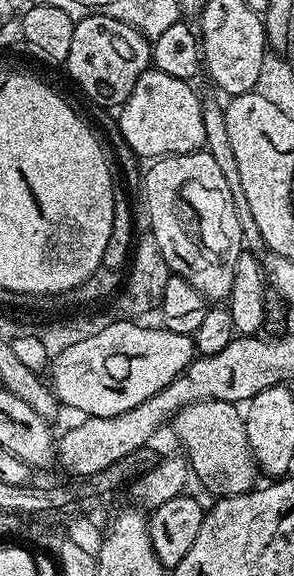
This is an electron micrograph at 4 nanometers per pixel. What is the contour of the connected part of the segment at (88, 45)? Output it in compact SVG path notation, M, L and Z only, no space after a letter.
M84 16L75 21L65 71L93 103L115 110L127 101L129 94L133 94L137 78L152 67L151 46L152 41L148 37L117 18Z

